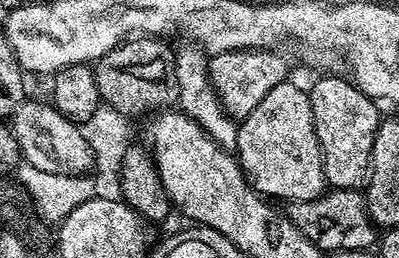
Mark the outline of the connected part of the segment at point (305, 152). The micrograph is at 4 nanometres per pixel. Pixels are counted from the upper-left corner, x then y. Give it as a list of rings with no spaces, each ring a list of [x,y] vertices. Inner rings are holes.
[[[293,82],[275,86],[275,90],[271,90],[271,94],[267,94],[267,98],[263,98],[263,102],[259,102],[259,106],[255,106],[255,110],[251,110],[251,114],[247,114],[247,118],[238,123],[237,129],[239,138],[235,155],[245,171],[250,186],[256,192],[274,201],[292,202],[314,200],[326,191],[325,157],[321,155],[321,143],[311,114],[311,102],[304,87],[296,88]]]

